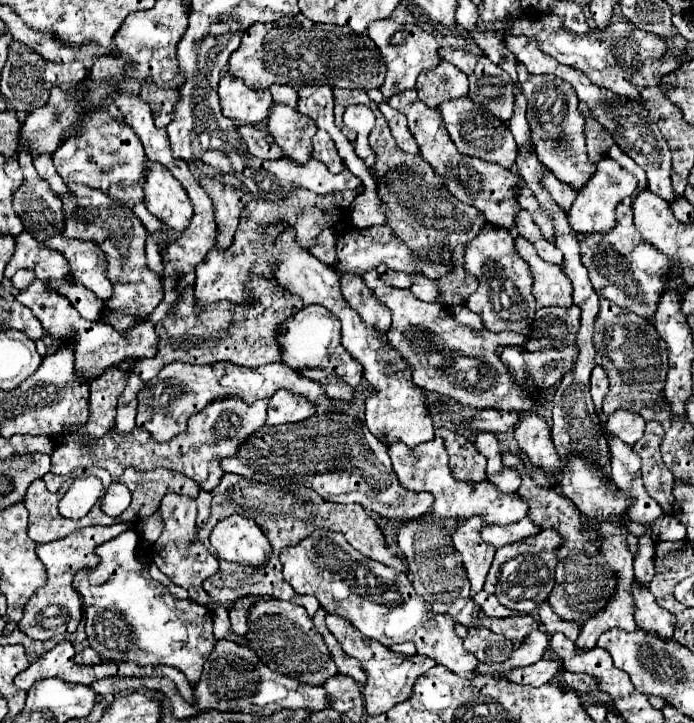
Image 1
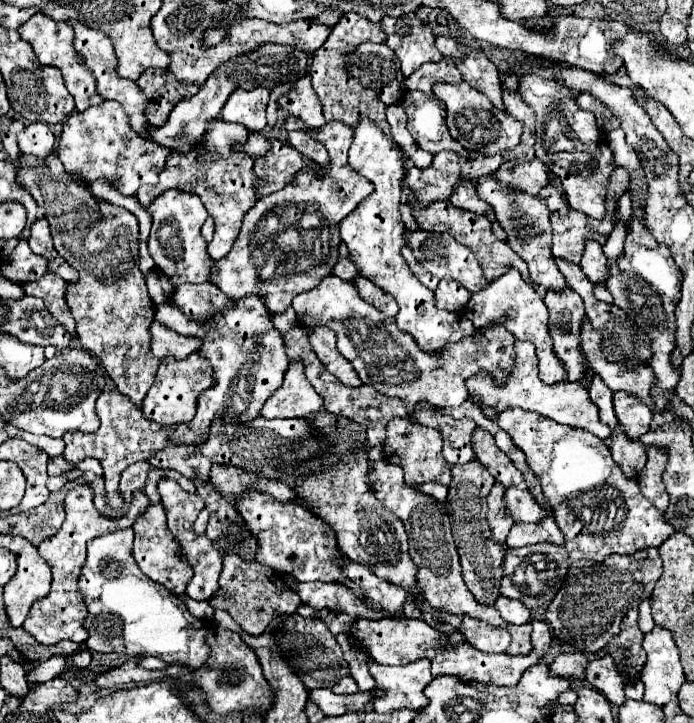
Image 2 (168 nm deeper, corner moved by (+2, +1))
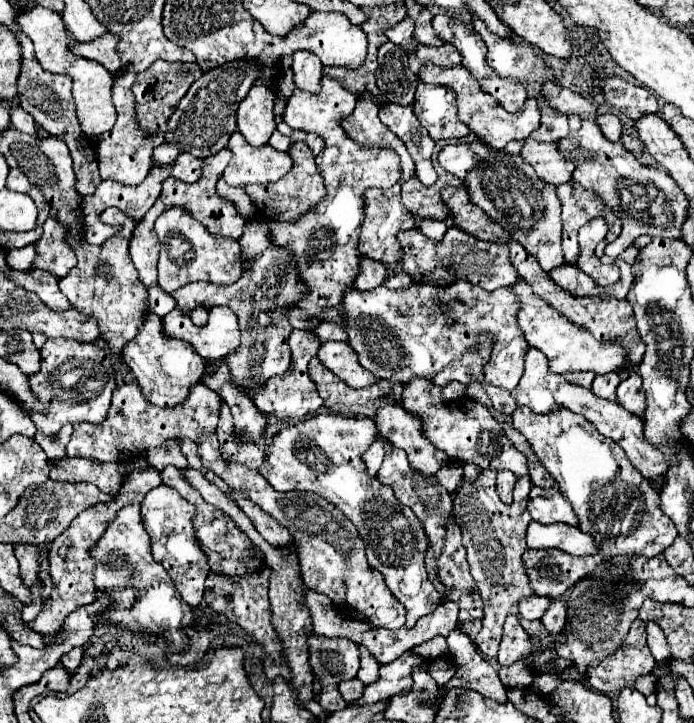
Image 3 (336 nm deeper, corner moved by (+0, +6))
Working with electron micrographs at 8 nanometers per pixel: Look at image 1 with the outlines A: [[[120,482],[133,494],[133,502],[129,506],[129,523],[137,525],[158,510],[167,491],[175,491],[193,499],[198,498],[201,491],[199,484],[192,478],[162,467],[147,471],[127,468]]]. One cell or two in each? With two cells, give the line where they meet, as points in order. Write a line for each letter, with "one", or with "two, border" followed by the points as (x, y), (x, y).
A: one

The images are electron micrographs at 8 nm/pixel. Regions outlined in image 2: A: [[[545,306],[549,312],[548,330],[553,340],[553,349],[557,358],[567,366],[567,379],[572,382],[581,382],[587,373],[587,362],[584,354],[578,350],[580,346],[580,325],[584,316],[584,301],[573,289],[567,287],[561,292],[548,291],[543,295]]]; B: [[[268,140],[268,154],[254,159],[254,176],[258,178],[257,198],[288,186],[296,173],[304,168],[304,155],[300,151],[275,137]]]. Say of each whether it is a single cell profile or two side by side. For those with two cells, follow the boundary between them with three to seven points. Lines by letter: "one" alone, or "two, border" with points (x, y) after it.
A: one
B: one

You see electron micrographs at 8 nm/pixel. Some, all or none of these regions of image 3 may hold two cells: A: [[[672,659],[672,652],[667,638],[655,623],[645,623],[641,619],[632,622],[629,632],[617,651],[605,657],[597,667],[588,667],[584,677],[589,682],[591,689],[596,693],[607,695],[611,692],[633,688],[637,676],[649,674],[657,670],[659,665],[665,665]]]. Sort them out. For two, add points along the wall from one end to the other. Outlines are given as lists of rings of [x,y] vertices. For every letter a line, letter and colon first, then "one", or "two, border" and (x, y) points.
A: two, border (646, 623), (646, 644), (652, 657), (659, 664)

